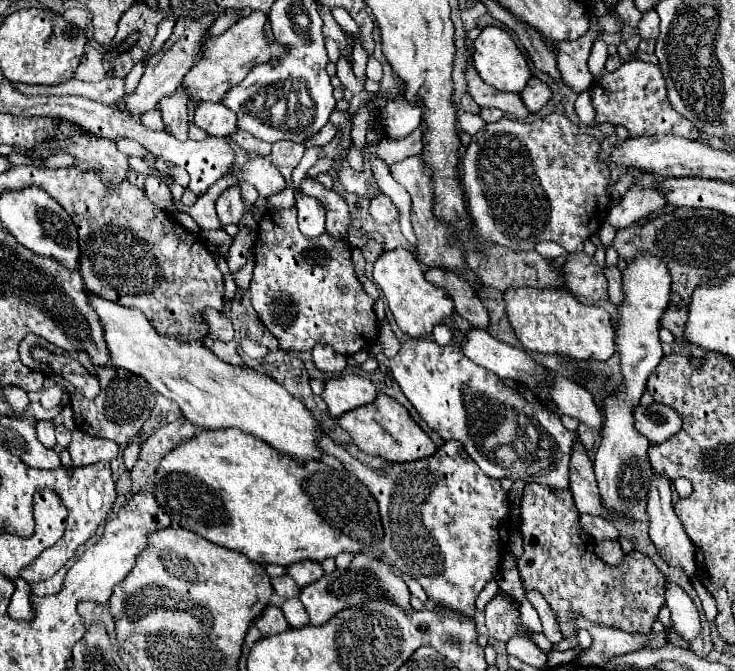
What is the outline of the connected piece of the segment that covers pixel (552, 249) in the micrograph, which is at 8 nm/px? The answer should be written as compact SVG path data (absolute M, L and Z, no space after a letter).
M544 241L540 242L536 246L536 251L541 254L542 256L548 258L548 259L555 259L559 256L567 257L568 253L564 251L564 249L556 244L555 242L551 241Z

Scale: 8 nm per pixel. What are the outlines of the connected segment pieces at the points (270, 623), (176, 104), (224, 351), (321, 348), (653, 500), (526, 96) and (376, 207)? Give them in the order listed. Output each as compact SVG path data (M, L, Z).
M267 606L261 616L255 618L253 622L257 626L257 630L263 634L263 636L271 636L271 634L279 634L279 632L285 632L289 628L283 612L275 606Z
M179 86L171 96L165 96L159 102L159 110L163 114L165 126L177 140L187 140L187 88Z
M209 336L203 340L203 346L209 348L211 352L215 352L215 356L219 356L219 360L233 364L233 366L243 366L243 360L237 354L237 344L235 342L221 342L221 340L211 340Z
M315 344L311 352L315 366L325 374L339 374L347 366L347 357L337 356L337 352L333 352L333 348L327 344Z
M655 474L651 478L649 494L647 494L647 516L649 516L649 538L657 548L657 554L669 564L669 566L685 566L695 564L695 546L687 538L687 532L683 530L683 524L679 522L673 504L671 504L671 480L667 476Z
M531 78L529 84L525 86L525 90L521 92L521 98L523 98L523 104L531 112L539 112L551 100L551 88L547 86L547 82L543 82L539 78Z
M379 194L375 200L371 200L369 212L377 224L393 224L399 220L399 210L385 194Z

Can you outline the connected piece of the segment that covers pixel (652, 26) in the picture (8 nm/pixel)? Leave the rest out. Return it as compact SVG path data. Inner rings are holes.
M649 10L643 14L641 22L639 22L639 36L641 38L657 38L657 12L655 10Z

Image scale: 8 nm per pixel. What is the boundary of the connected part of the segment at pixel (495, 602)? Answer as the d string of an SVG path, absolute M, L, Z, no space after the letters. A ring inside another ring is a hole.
M495 596L487 604L485 618L487 618L485 624L487 624L489 636L497 642L507 642L517 630L527 630L525 626L519 624L519 610L499 596Z

